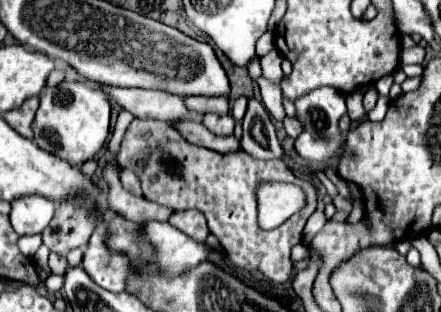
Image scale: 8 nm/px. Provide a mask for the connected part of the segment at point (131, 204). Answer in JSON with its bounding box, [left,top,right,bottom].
[102,160,172,224]

